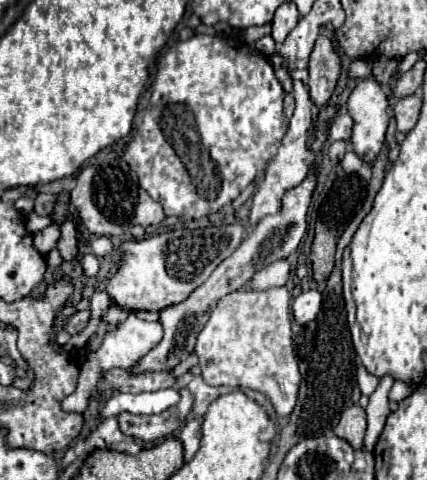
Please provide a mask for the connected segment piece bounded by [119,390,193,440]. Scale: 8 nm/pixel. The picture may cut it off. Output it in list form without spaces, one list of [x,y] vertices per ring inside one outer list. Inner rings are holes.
[[[181,390],[181,400],[161,414],[155,416],[135,416],[129,412],[119,414],[119,428],[123,434],[139,440],[157,440],[181,428],[179,422],[185,422],[191,406],[193,406],[193,398],[189,398],[189,390]]]

